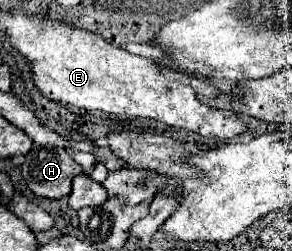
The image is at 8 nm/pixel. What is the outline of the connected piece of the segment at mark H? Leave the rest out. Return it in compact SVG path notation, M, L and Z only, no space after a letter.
M38 144L32 146L32 150L26 154L26 160L22 164L22 176L28 184L28 188L40 196L40 198L50 198L50 200L60 200L64 196L70 194L70 184L72 184L72 178L82 174L82 168L78 168L80 164L76 164L70 154L64 150L64 148L56 148L56 146L50 146L50 148L42 148Z

